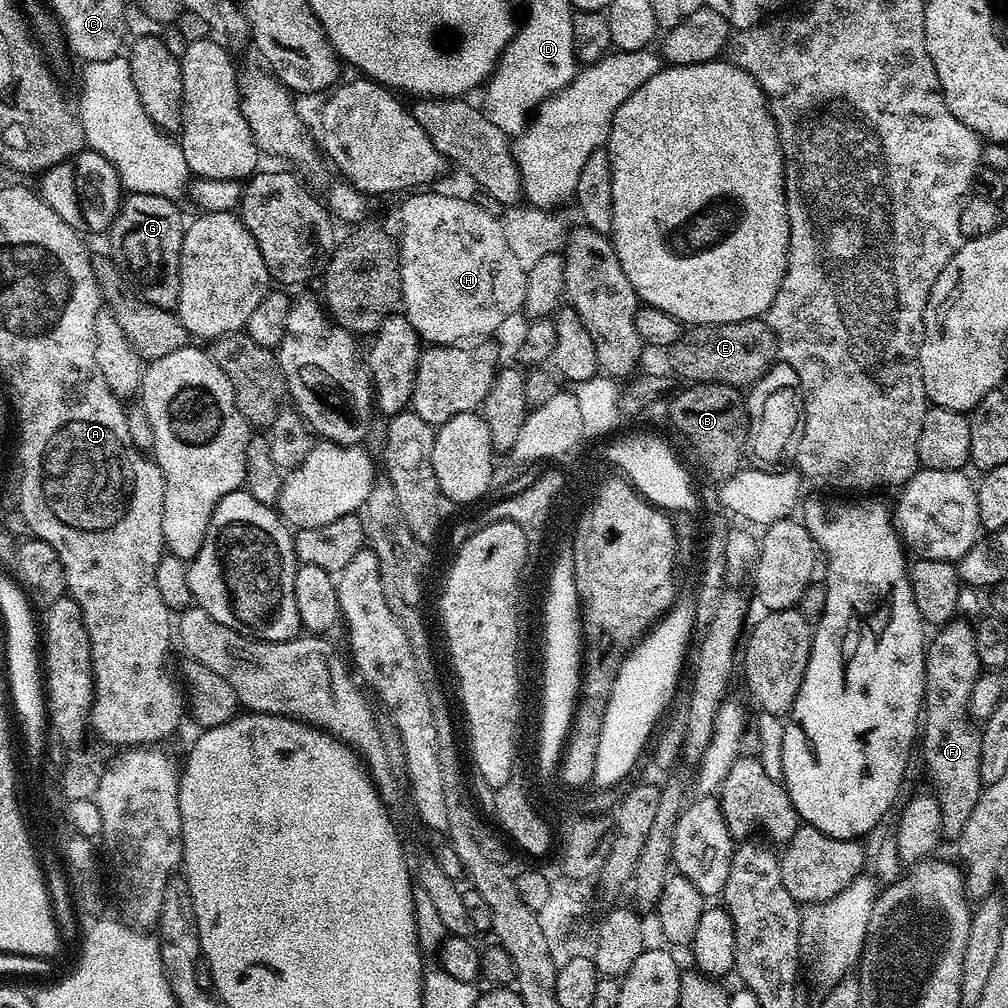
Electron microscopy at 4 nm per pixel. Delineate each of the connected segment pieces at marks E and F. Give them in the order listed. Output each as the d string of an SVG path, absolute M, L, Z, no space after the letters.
M757 318L733 324L702 324L689 327L678 338L678 342L672 344L670 355L672 355L673 370L684 379L684 382L729 384L731 388L744 390L759 382L767 372L771 372L772 365L778 360L778 349L776 336L770 330L767 319Z
M953 618L939 629L936 637L929 639L924 654L924 702L922 705L922 744L924 740L924 768L928 771L931 791L940 807L940 826L945 837L959 837L974 802L978 802L980 782L980 734L977 725L968 714L970 690L981 674L980 659L974 646L975 627L961 618Z

